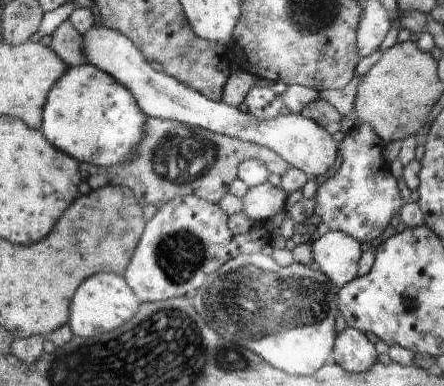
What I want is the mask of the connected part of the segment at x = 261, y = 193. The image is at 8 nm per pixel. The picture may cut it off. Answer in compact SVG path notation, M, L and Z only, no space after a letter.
M265 181L247 190L242 199L242 212L253 222L269 221L286 210L286 198L287 193L281 186L274 186Z

